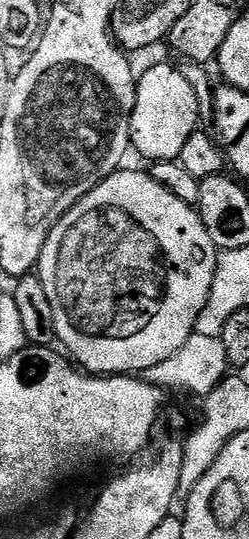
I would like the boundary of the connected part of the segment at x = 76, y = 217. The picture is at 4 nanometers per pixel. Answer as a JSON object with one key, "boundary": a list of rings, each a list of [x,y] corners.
{"boundary":[[[121,169],[106,177],[90,193],[86,193],[73,205],[54,225],[50,237],[40,254],[38,274],[42,285],[46,288],[46,297],[50,297],[50,305],[54,309],[54,325],[56,326],[57,340],[62,344],[63,350],[83,370],[94,375],[132,375],[133,373],[148,373],[154,365],[174,357],[182,345],[194,334],[198,313],[206,305],[210,297],[210,289],[216,272],[218,252],[214,241],[210,241],[210,233],[206,233],[206,225],[202,225],[200,213],[196,208],[186,205],[186,201],[178,201],[170,189],[158,185],[151,174],[140,171],[127,171]]]}

